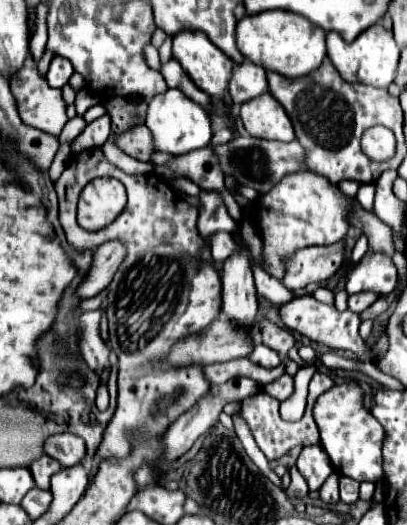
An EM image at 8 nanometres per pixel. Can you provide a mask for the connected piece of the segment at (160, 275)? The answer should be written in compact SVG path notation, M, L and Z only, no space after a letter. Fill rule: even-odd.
M90 147L76 153L54 187L60 201L60 223L72 247L94 249L108 239L124 239L128 247L124 263L108 285L106 313L110 325L110 347L118 355L118 409L104 431L98 453L92 459L94 475L102 459L120 459L122 455L128 455L128 431L140 429L144 439L158 435L176 421L178 415L188 411L192 403L206 395L208 381L202 365L174 367L166 357L176 341L200 333L218 317L222 305L222 281L218 269L212 263L202 261L204 239L196 229L196 207L154 177L124 173L104 157L102 147ZM96 177L116 177L122 181L128 191L128 203L110 225L98 231L86 231L76 223L76 203L84 185ZM178 387L182 387L184 393L172 407L168 407L166 415L154 415L156 401L174 393Z

